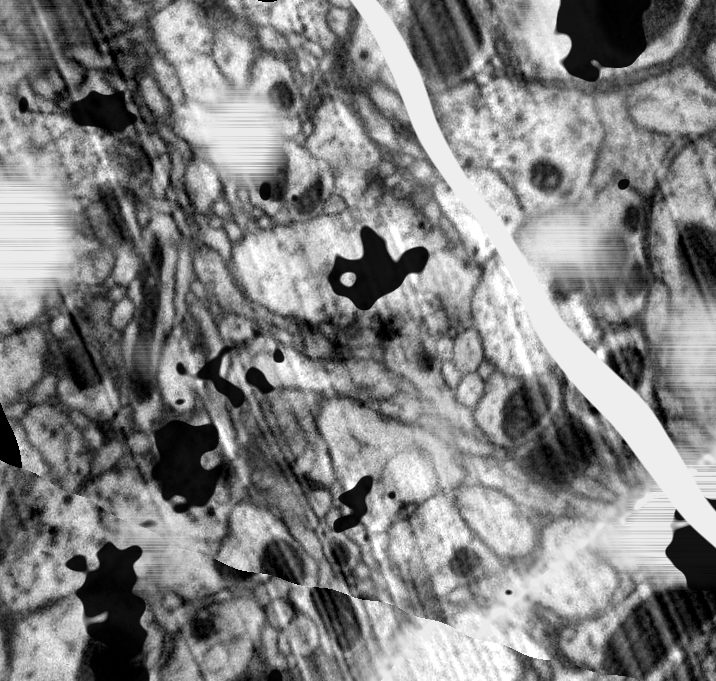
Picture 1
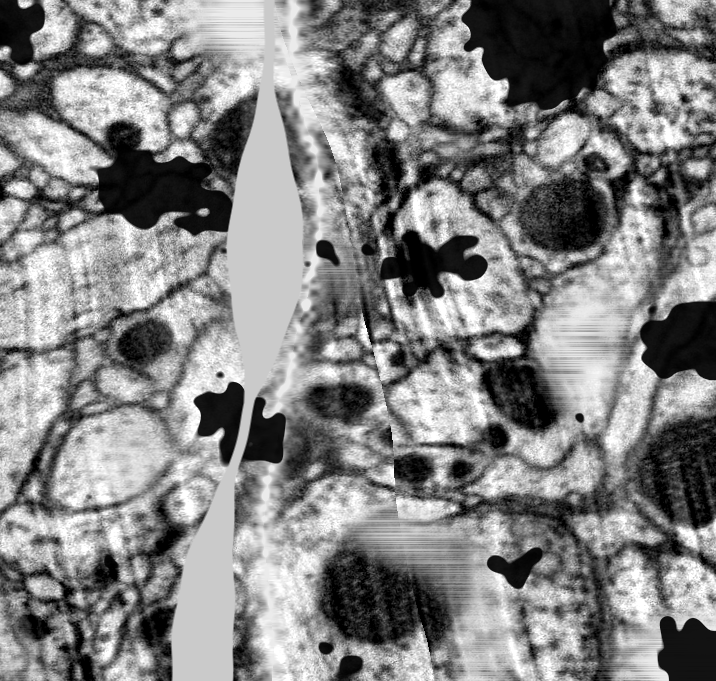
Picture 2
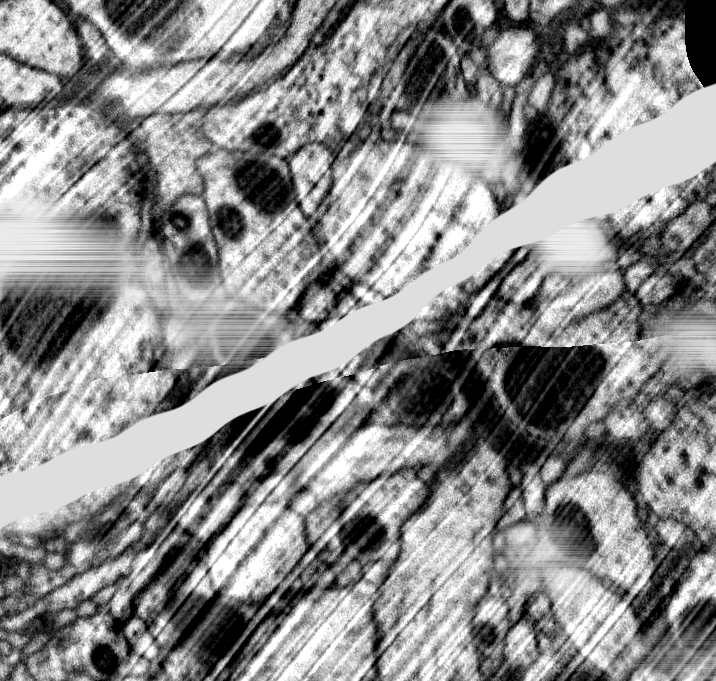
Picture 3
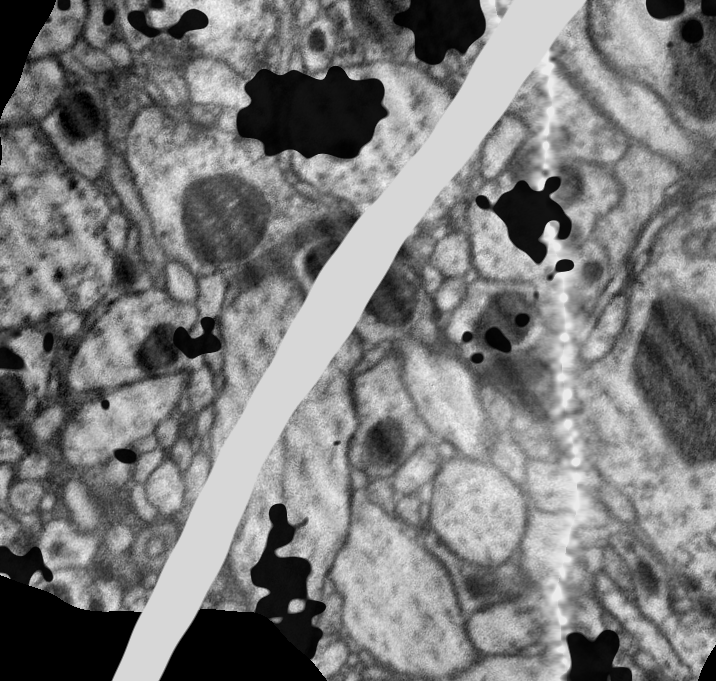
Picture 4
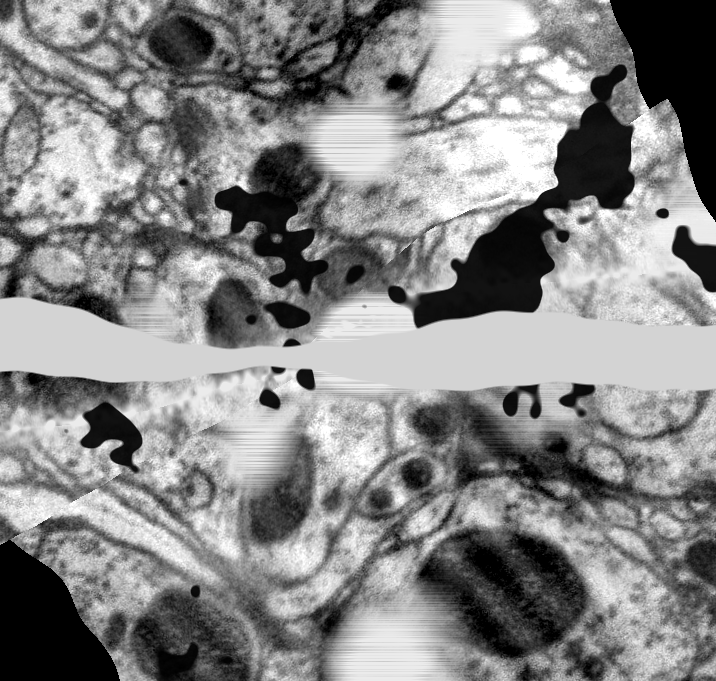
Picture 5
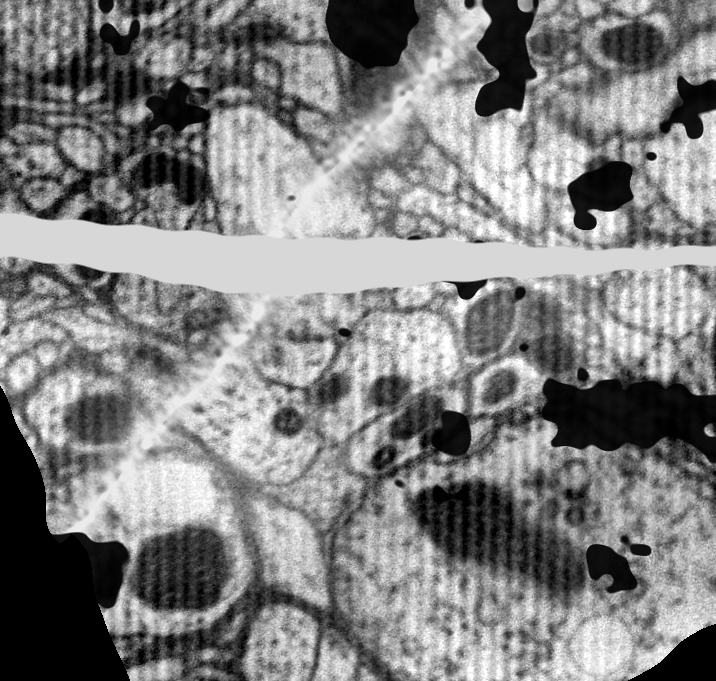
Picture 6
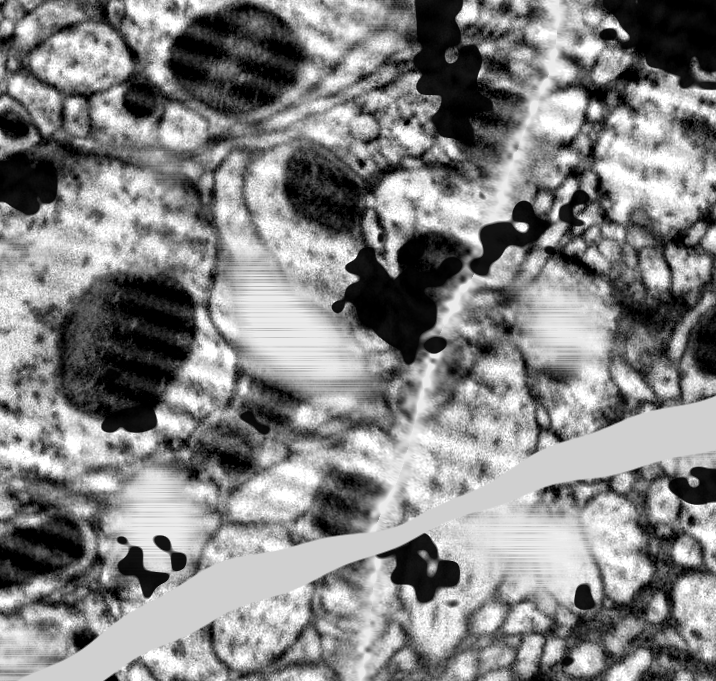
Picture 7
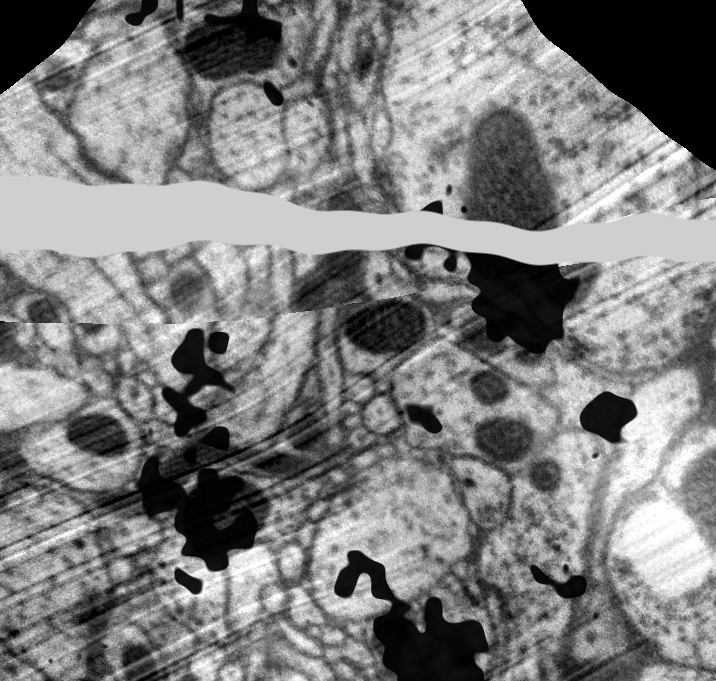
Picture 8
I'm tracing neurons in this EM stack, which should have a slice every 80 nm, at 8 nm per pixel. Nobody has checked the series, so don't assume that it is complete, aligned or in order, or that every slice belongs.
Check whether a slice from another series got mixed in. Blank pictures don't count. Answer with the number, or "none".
none

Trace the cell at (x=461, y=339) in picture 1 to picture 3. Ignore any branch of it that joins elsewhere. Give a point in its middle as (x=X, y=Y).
(x=318, y=303)

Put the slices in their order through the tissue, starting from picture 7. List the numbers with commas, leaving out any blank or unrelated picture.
7, 5, 2, 4, 3, 8, 6, 1

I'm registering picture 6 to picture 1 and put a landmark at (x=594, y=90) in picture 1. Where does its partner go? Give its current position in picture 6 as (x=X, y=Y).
(x=240, y=494)

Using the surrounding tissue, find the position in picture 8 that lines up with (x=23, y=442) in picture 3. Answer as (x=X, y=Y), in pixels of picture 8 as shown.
(x=445, y=29)

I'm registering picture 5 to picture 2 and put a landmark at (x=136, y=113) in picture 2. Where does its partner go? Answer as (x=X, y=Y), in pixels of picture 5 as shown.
(x=374, y=76)

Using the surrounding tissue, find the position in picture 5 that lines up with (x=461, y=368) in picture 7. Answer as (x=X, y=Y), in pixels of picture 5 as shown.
(x=337, y=251)

